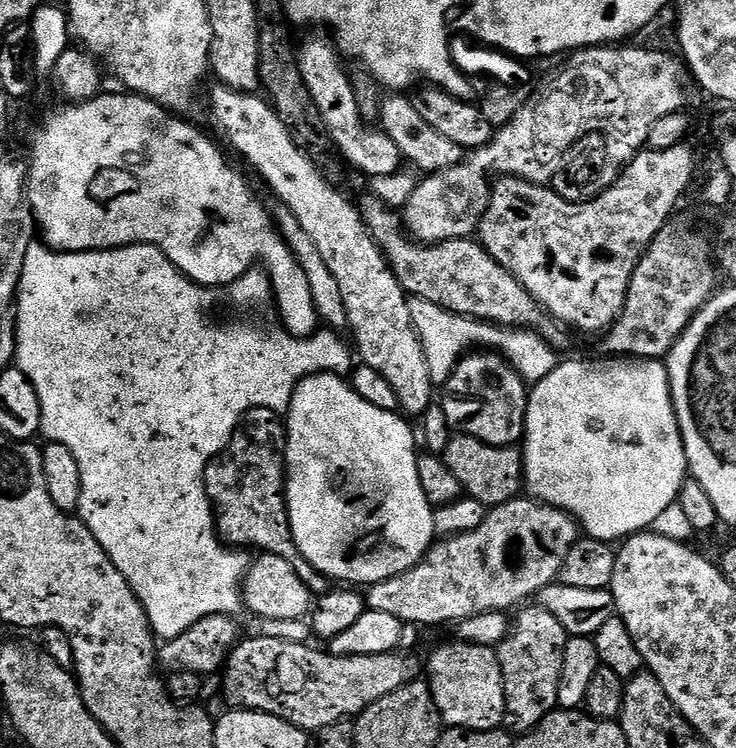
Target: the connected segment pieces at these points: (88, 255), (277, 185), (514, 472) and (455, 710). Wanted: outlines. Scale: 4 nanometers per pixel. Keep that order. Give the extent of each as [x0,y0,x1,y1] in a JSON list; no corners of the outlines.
[[14,242,344,641],[208,83,434,418],[442,434,524,510],[426,641,505,732]]

